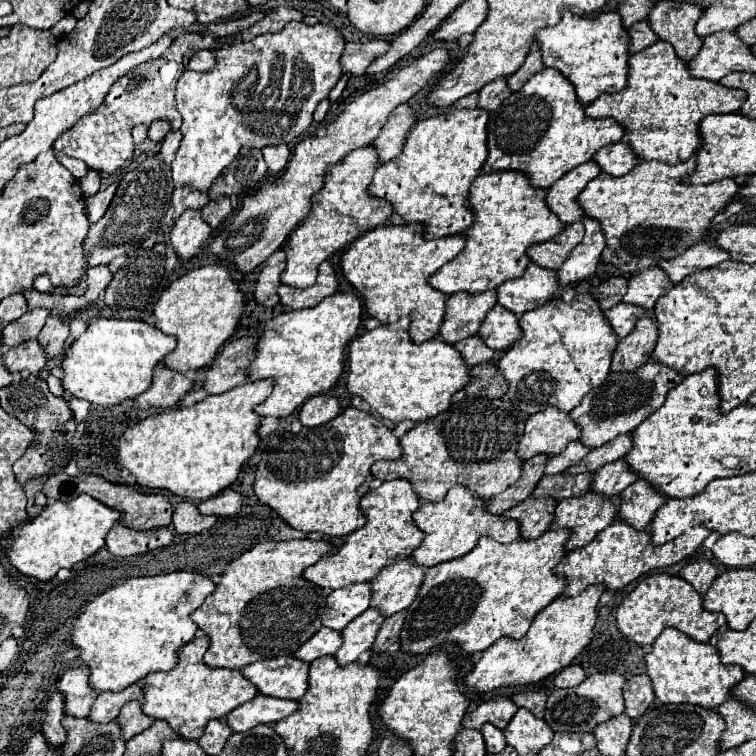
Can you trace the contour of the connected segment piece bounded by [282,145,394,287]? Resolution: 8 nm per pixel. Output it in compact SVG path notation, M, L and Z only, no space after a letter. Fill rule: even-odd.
M368 145L368 147L356 149L354 153L348 153L342 163L328 169L322 191L316 193L312 199L310 215L290 233L288 241L284 243L286 269L282 273L282 283L292 287L314 285L318 277L316 275L318 265L322 261L330 259L336 251L348 247L360 235L368 233L374 227L384 225L390 219L390 215L394 213L394 207L386 199L374 197L368 191L378 165L380 165L378 151L372 145Z

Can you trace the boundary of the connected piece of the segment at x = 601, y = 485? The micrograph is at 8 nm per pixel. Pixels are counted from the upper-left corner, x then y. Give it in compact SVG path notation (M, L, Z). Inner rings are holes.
M622 457L618 461L612 461L612 463L604 465L602 469L598 469L590 489L596 493L602 493L606 497L612 497L612 495L622 493L622 489L626 489L634 481L638 481L638 473L634 473L634 469L630 471L626 465L626 459Z

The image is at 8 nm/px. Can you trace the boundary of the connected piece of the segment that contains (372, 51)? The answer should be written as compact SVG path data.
M372 39L368 43L346 43L344 55L342 55L344 73L364 75L368 65L372 65L372 61L380 57L390 45L392 41L388 39Z

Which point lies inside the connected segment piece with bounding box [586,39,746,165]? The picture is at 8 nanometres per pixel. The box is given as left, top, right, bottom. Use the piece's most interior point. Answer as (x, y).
(661, 108)

